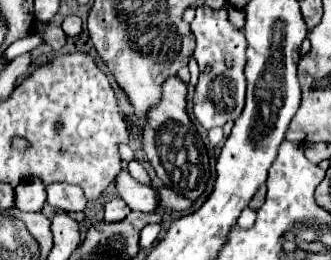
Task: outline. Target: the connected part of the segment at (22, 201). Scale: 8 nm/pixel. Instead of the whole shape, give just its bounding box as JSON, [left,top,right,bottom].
[16,179,46,211]

